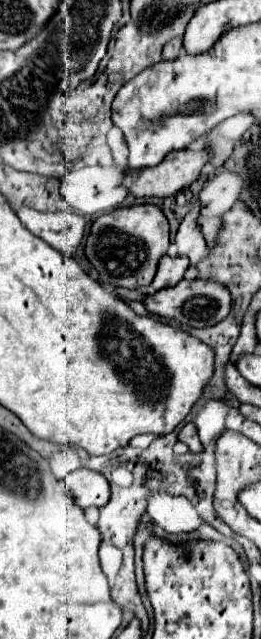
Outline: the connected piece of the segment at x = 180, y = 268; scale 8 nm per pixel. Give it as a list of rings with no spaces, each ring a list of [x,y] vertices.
[[[164,256],[160,260],[160,266],[158,266],[158,272],[156,272],[156,278],[152,282],[152,288],[154,290],[162,290],[166,286],[176,286],[182,278],[184,278],[184,272],[188,268],[188,258],[170,258],[170,256]]]

